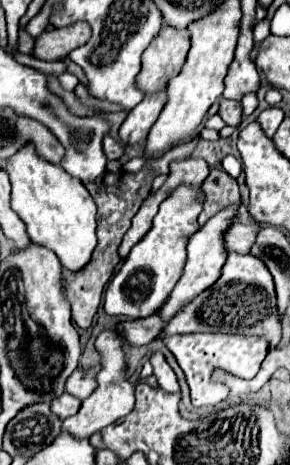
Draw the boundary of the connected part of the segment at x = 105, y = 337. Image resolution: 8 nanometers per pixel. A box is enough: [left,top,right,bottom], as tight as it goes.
[62,331,134,439]

